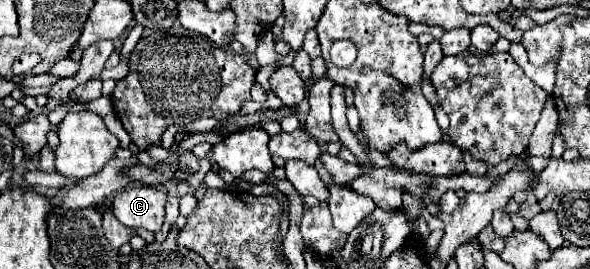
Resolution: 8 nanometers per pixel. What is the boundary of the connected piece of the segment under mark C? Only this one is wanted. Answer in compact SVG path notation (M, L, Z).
M133 184L127 186L113 198L113 214L127 228L145 228L149 232L157 232L165 220L165 192Z

